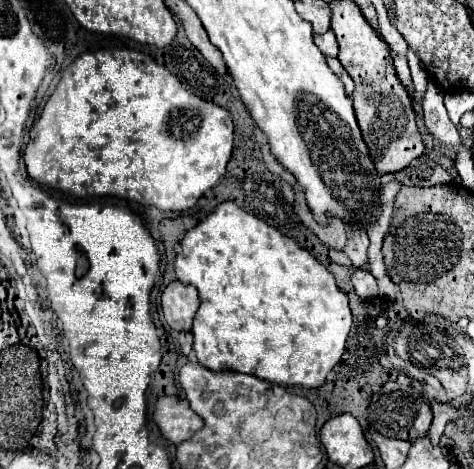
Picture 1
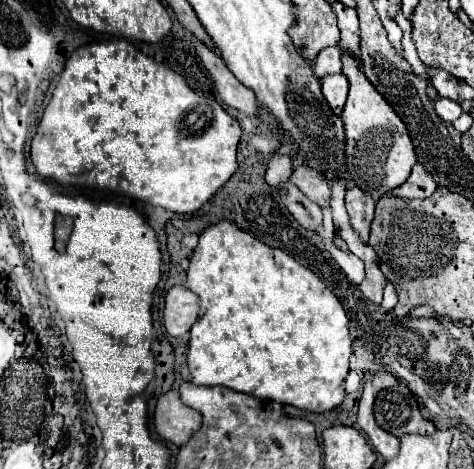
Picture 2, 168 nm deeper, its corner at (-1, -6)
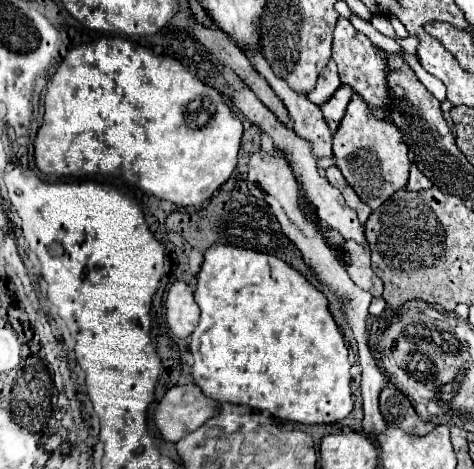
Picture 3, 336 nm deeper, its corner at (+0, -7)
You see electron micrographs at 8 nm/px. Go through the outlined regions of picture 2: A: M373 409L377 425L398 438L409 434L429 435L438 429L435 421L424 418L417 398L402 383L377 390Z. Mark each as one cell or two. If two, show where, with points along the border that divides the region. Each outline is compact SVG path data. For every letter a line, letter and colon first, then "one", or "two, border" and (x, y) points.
A: one

